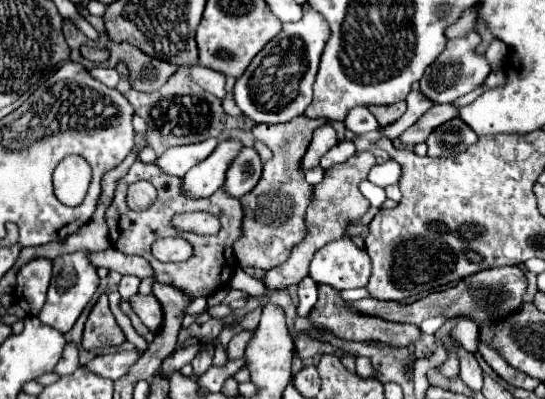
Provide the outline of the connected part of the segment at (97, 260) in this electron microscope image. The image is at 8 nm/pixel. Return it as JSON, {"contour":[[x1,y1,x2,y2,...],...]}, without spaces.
{"contour":[[114,247,100,251,100,253,92,253,90,257,92,257,94,265,108,267,110,271,118,271,120,275,134,275,138,279,154,277,154,269,150,267,150,263,144,257,118,253]]}

